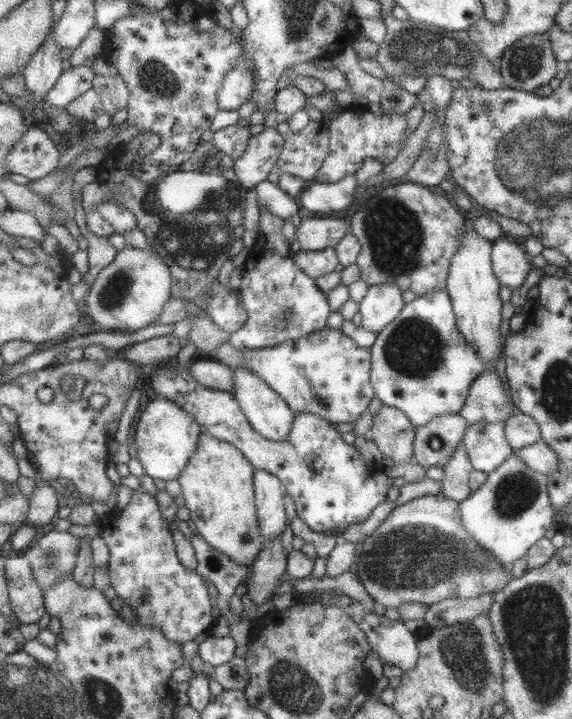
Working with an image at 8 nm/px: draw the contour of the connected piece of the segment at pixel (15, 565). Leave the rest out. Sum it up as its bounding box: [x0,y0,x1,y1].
[5,554,46,624]

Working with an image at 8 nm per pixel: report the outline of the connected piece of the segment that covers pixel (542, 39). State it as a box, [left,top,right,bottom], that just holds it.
[499,33,555,93]

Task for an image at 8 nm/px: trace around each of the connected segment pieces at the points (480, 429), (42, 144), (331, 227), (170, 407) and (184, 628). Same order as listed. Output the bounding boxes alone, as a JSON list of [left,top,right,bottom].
[[461,423,512,472],[8,125,64,181],[298,214,349,251],[135,396,203,480],[101,490,218,645]]

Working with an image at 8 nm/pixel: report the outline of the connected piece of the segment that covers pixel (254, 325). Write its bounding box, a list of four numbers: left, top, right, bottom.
[230,207,333,349]

